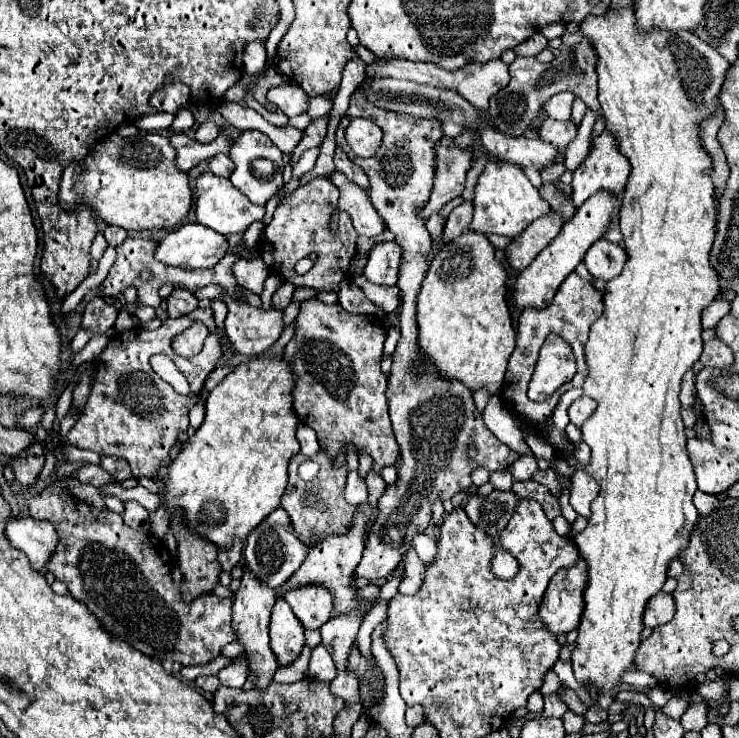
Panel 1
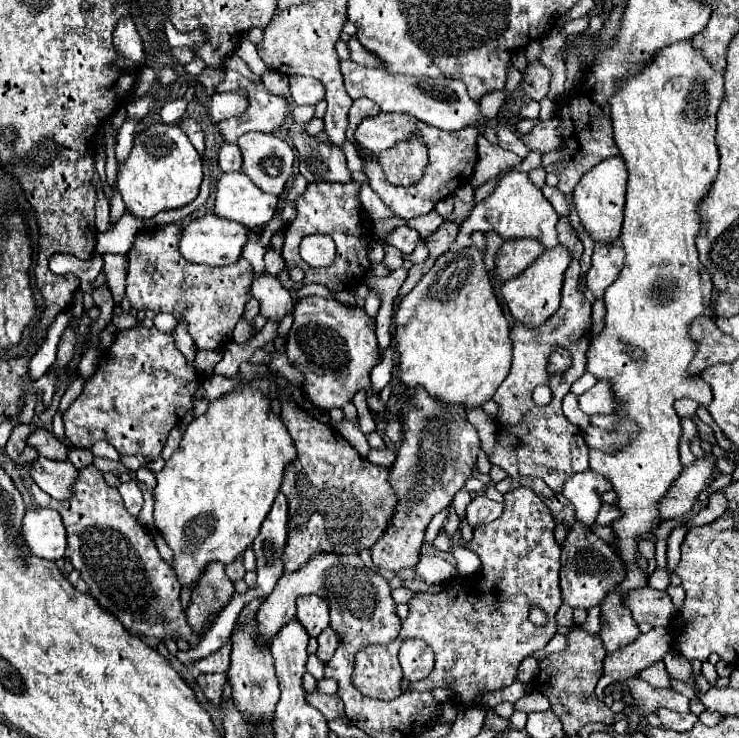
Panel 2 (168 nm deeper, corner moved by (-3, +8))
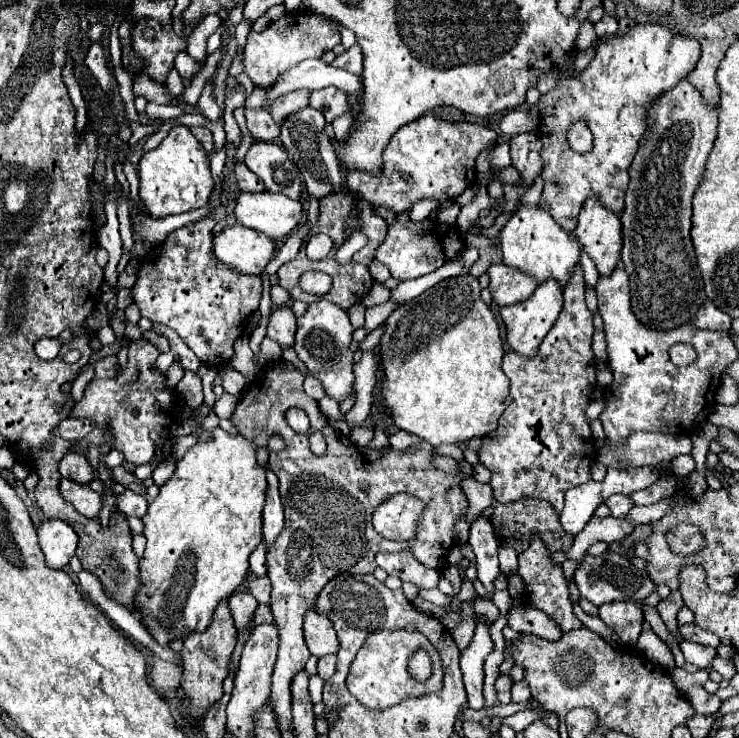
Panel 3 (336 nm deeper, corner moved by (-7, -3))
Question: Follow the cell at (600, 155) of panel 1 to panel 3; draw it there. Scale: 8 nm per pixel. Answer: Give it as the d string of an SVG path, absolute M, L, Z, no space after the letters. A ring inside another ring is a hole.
M590 196L582 204L574 234L596 262L598 272L608 276L616 268L622 250L620 214L604 208L598 196Z

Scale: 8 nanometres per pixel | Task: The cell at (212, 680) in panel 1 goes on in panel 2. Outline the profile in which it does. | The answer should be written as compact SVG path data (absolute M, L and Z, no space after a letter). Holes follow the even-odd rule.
M212 673L212 675L198 675L196 677L200 689L204 691L206 699L214 705L214 707L220 707L220 695L222 695L222 689L226 685L226 675L224 673Z

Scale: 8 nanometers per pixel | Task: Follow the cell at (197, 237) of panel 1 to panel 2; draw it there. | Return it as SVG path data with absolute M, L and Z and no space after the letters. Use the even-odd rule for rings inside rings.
M206 215L200 219L194 219L190 225L184 227L182 239L180 239L180 253L184 259L192 263L206 263L206 265L232 265L242 257L244 241L248 241L250 229L236 223L236 221L224 221L216 215Z

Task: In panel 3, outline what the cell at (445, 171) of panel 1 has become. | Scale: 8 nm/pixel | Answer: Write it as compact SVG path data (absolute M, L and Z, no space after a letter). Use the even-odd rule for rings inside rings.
M424 114L418 120L404 124L388 142L382 152L384 166L380 176L364 170L348 170L346 186L350 192L368 200L372 206L384 206L394 210L396 214L404 214L418 200L430 198L440 206L452 202L466 188L476 184L476 156L488 144L496 140L496 132L478 126L478 124L448 124L442 118L432 114ZM402 172L410 176L410 180L402 180Z

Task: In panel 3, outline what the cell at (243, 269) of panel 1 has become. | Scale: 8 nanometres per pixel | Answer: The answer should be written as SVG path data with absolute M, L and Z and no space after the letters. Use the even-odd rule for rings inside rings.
M282 304L282 306L272 308L266 336L276 340L282 346L292 346L294 334L296 334L296 316L294 316L290 304Z

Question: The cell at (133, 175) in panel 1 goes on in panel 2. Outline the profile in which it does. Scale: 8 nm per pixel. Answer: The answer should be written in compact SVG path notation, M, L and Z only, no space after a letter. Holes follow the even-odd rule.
M156 123L144 129L136 139L126 163L118 169L118 191L126 203L126 209L140 217L150 219L160 211L178 209L198 197L202 183L202 157L188 141L188 135L176 125Z

